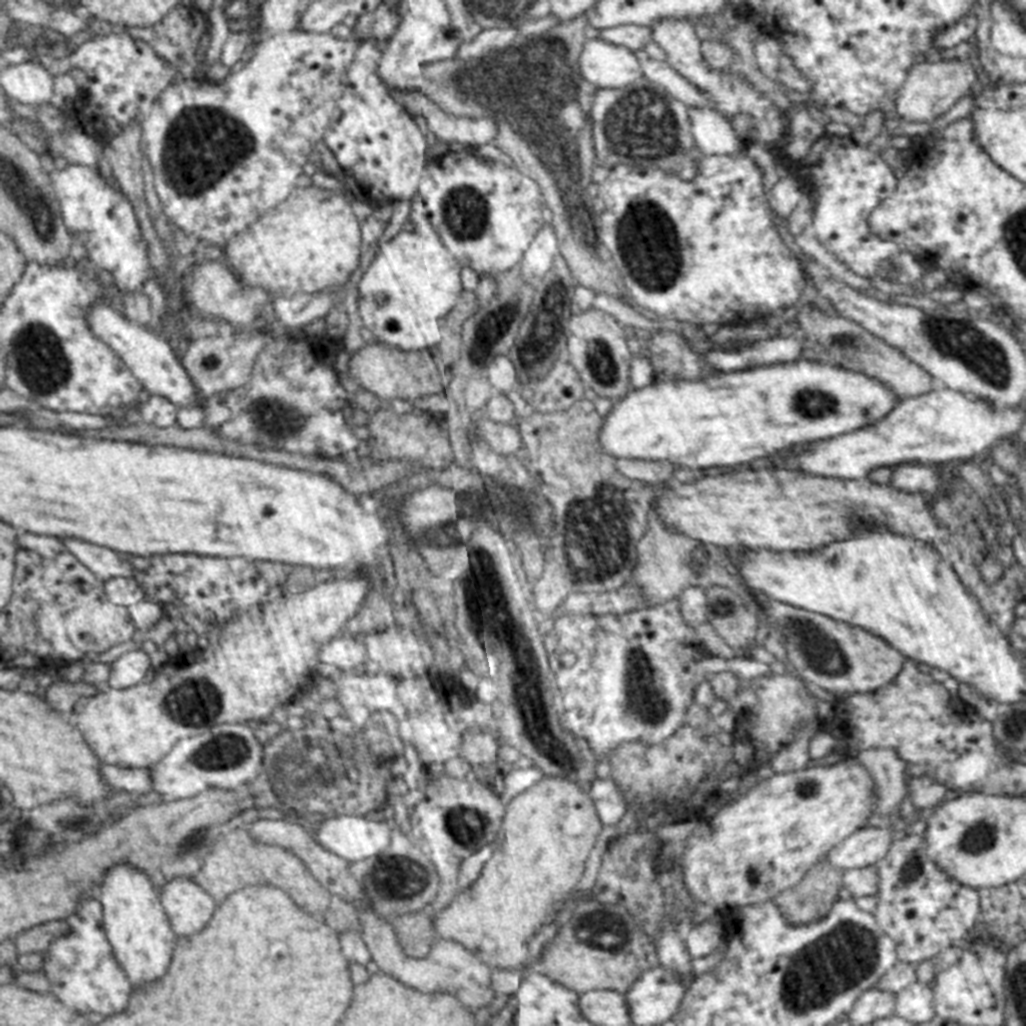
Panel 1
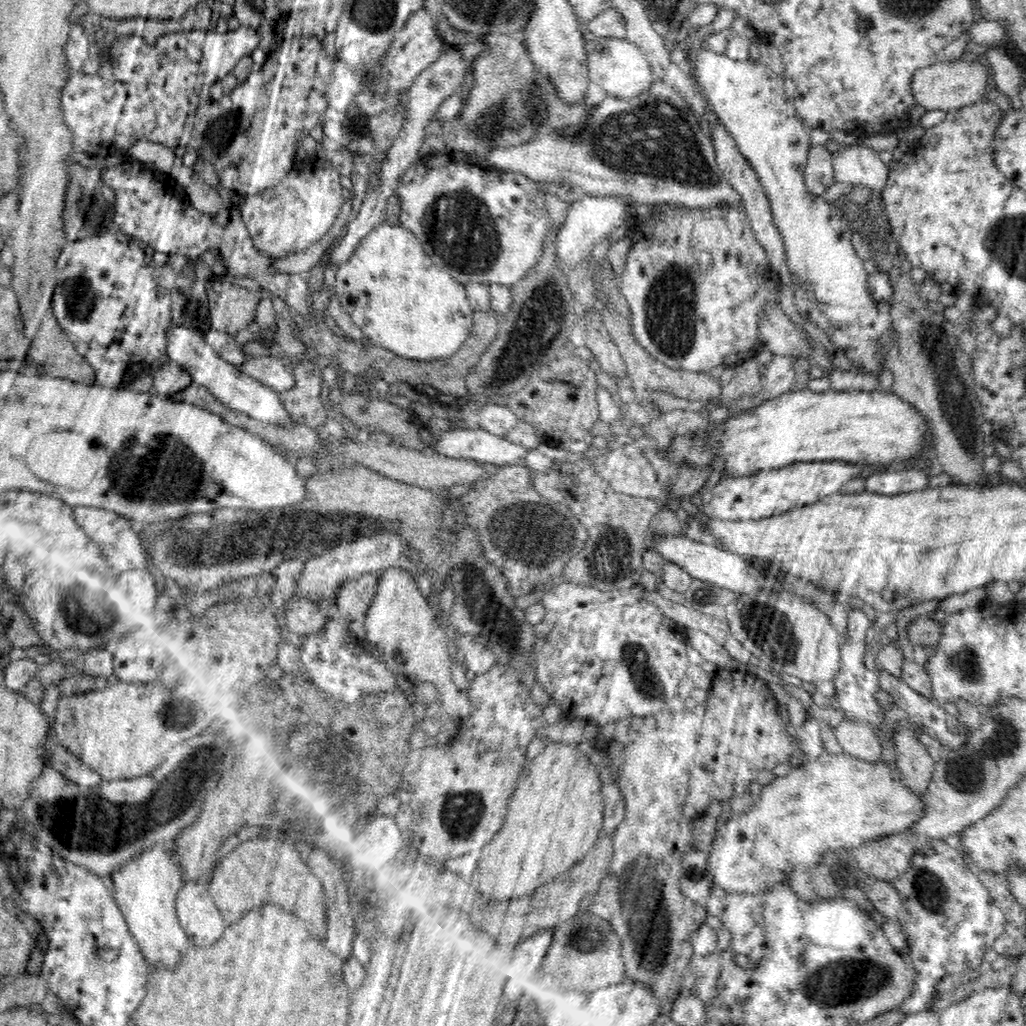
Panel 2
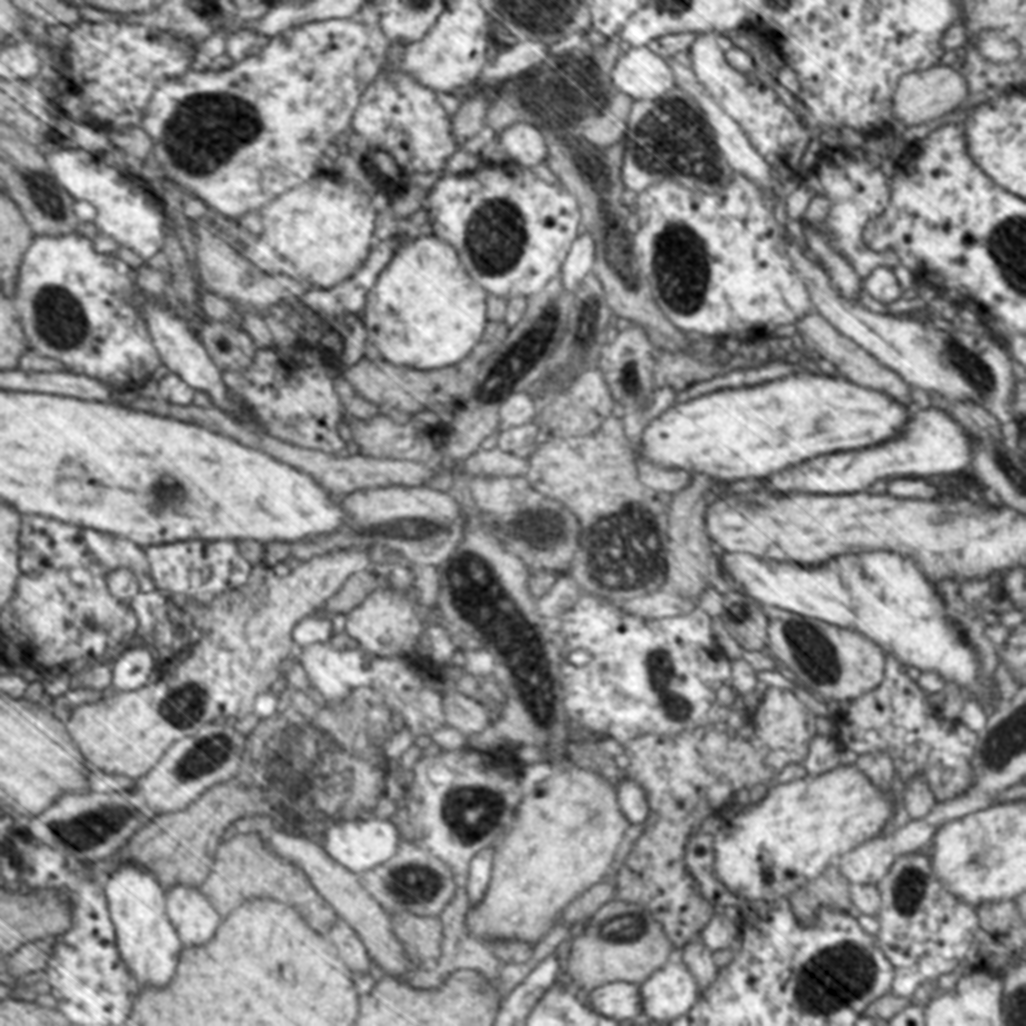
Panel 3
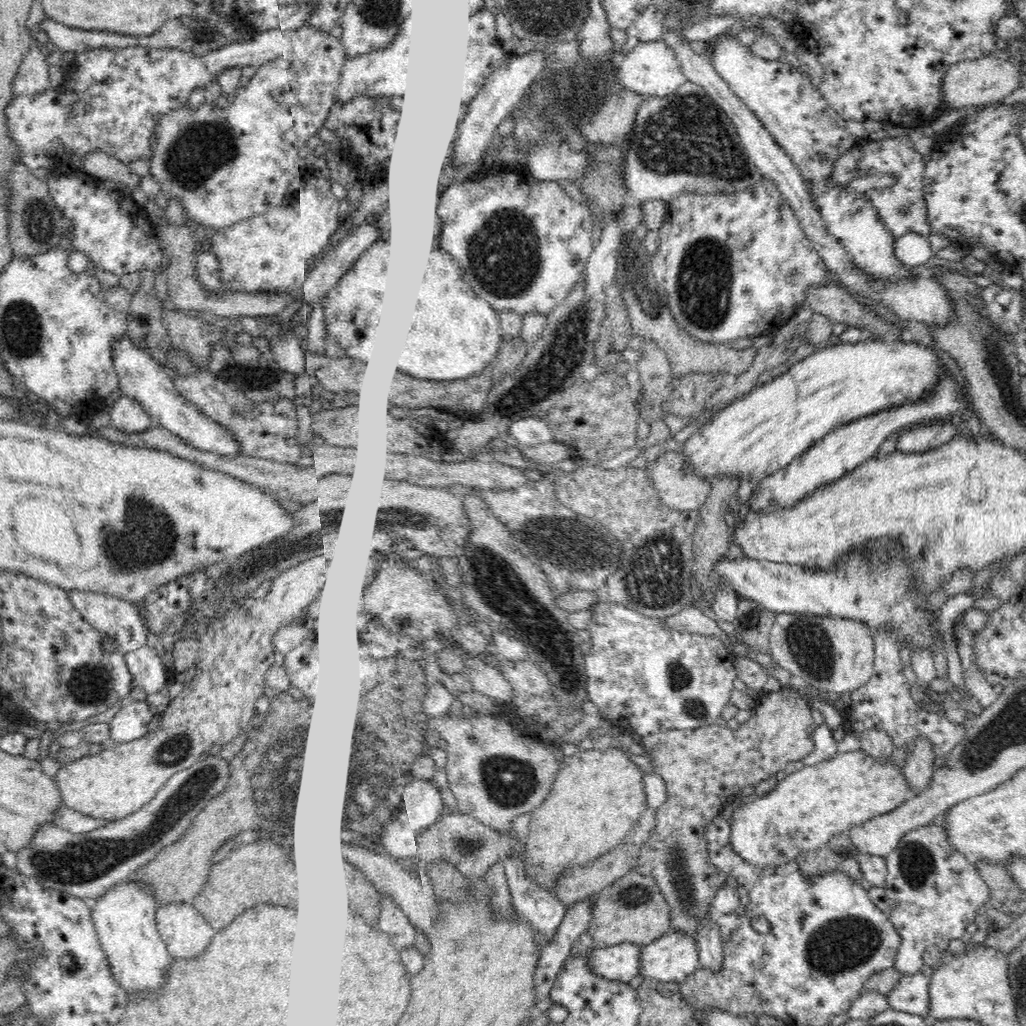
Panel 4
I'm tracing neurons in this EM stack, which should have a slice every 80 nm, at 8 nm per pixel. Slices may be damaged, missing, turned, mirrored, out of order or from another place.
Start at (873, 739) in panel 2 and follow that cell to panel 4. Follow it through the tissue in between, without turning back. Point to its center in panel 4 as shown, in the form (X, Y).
(878, 744)

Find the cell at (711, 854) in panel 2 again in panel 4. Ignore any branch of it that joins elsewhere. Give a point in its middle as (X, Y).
(804, 811)

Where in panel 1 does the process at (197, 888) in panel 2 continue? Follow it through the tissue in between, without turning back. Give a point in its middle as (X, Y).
(188, 908)

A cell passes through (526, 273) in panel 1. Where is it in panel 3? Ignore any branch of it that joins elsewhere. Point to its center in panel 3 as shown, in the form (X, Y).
(579, 263)

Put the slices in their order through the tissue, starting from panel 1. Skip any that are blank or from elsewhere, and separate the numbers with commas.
1, 3, 4, 2

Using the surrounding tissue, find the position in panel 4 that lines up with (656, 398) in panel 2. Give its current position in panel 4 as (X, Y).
(695, 383)

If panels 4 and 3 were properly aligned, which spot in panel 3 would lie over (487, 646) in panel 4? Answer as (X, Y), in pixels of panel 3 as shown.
(457, 664)

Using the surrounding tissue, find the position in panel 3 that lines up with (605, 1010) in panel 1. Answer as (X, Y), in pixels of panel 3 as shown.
(627, 1002)

